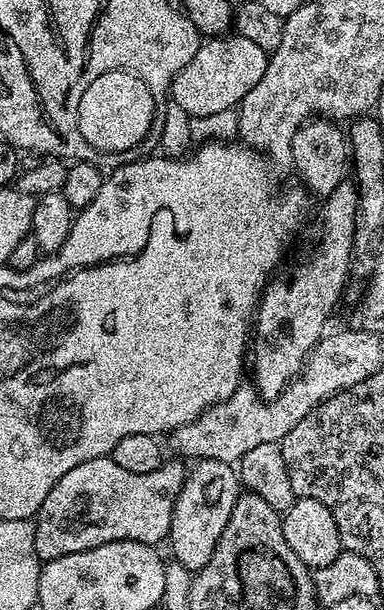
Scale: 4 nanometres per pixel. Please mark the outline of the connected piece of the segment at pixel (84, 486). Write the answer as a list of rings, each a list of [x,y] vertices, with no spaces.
[[[112,456],[87,460],[71,468],[71,472],[67,472],[67,476],[63,476],[63,480],[51,488],[47,503],[49,515],[46,518],[38,517],[35,522],[35,552],[41,557],[42,563],[59,556],[71,556],[71,552],[83,552],[99,548],[99,544],[111,544],[119,540],[135,540],[148,546],[164,543],[169,536],[175,502],[187,473],[184,461],[173,461],[177,462],[162,461],[155,472],[126,472],[121,465],[115,464]]]

